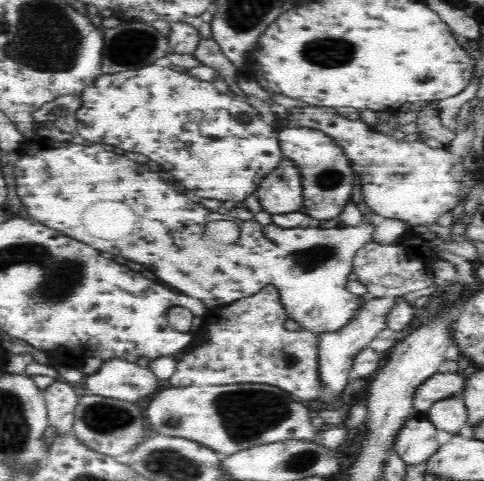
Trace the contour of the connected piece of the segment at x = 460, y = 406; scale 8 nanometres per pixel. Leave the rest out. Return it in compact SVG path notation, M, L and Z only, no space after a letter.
M452 396L452 398L434 402L423 417L441 431L458 435L458 432L467 426L468 411L461 397Z

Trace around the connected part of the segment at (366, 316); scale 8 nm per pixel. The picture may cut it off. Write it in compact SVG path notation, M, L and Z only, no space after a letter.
M382 296L382 298L367 298L355 315L340 330L321 332L319 335L319 377L325 388L325 401L339 400L348 386L349 372L354 359L360 350L374 340L381 330L387 327L385 318L396 301L402 301L402 296Z

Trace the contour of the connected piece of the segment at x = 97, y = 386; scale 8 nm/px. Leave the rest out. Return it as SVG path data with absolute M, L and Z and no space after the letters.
M113 358L86 379L86 393L136 402L158 390L160 379L149 369L135 362Z

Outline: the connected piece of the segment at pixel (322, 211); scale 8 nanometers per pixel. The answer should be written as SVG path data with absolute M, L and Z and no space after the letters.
M284 128L278 140L284 152L283 158L294 161L300 170L304 195L302 212L310 218L320 220L336 218L351 200L355 183L356 175L348 155L328 134L322 134L320 130L312 128Z

